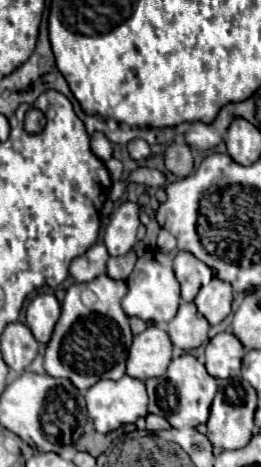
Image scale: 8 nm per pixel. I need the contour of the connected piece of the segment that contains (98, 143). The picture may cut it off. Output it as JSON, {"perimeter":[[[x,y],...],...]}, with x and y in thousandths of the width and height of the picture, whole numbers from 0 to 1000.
{"perimeter":[[[356,285],[349,289],[349,315],[356,315],[356,328],[372,328],[372,336],[387,345],[410,345],[425,336],[425,328],[433,328],[425,306],[395,285]]]}

